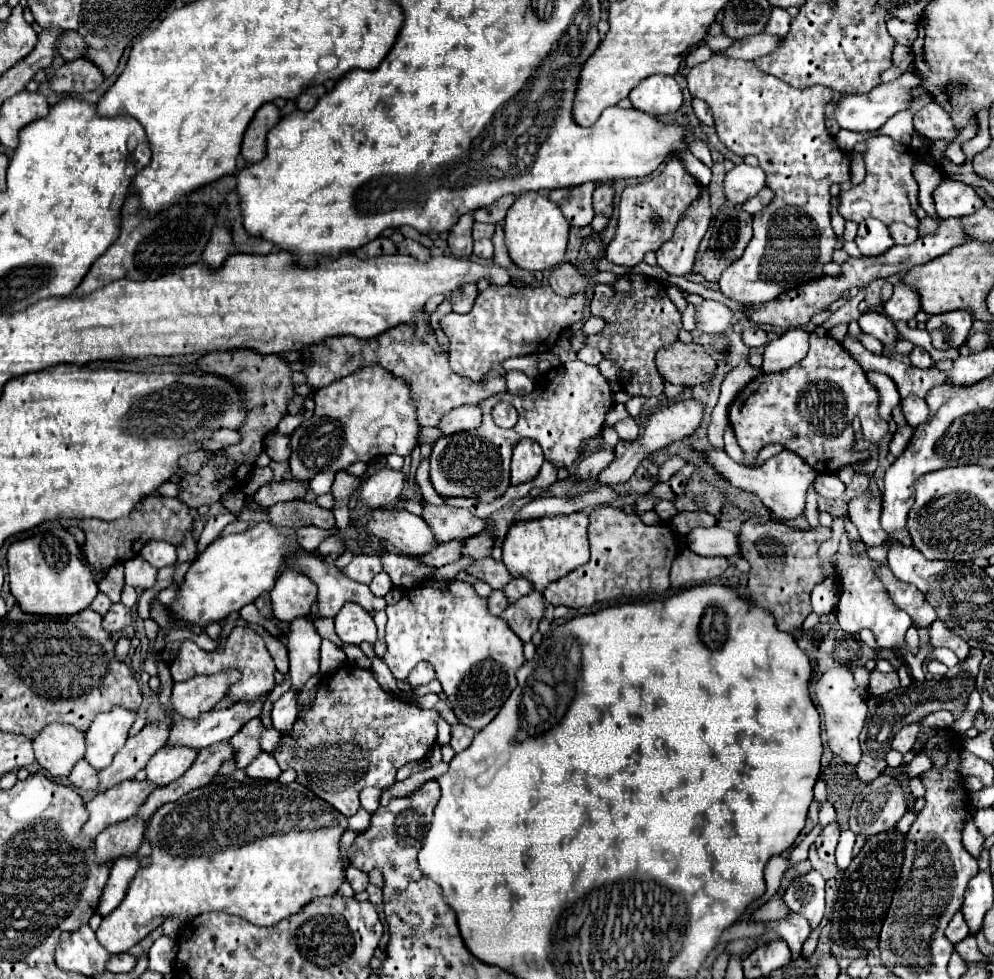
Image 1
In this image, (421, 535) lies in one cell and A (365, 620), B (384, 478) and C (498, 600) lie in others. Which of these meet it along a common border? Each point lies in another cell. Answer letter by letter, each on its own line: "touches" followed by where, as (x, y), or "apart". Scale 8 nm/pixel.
A: apart
B: touches (380, 508)
C: apart

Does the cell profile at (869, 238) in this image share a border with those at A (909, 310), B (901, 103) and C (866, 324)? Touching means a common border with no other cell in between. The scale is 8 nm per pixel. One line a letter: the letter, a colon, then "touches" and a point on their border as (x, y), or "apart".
A: apart
B: apart
C: apart

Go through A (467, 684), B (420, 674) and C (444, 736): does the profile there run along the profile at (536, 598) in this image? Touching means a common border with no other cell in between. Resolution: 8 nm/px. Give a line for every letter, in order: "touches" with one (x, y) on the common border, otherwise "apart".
A: touches (511, 629)
B: apart
C: apart

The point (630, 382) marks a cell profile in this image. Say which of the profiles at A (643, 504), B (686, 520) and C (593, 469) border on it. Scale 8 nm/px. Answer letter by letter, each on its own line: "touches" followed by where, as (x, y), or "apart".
A: apart
B: apart
C: apart

